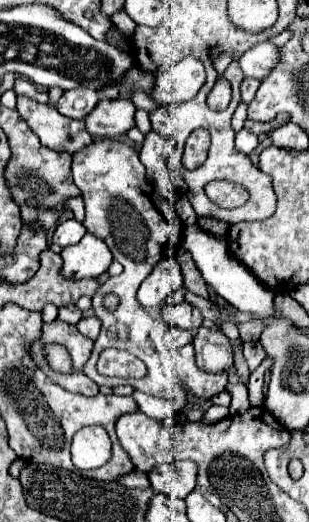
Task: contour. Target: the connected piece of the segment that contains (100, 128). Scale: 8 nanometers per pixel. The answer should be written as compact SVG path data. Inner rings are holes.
M101 99L85 117L93 137L119 137L135 127L135 105L129 99Z

